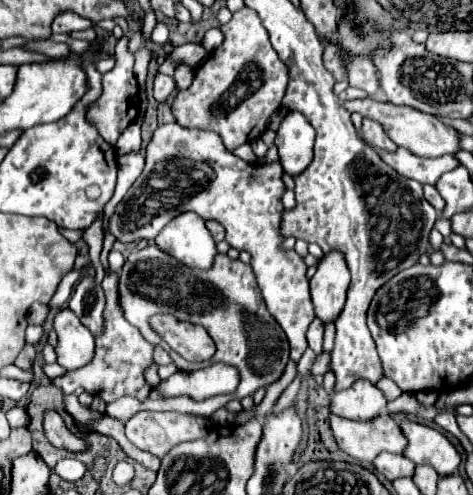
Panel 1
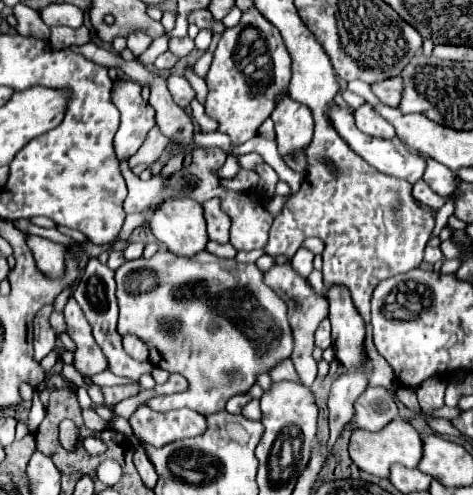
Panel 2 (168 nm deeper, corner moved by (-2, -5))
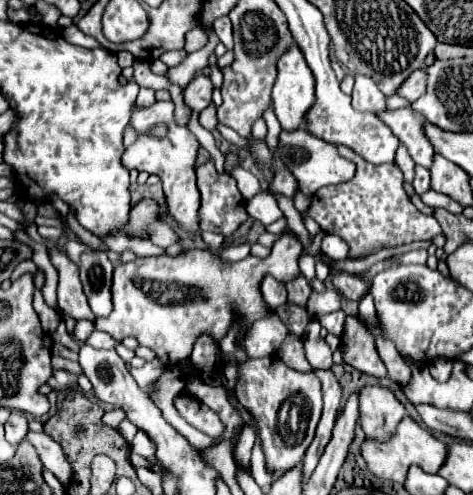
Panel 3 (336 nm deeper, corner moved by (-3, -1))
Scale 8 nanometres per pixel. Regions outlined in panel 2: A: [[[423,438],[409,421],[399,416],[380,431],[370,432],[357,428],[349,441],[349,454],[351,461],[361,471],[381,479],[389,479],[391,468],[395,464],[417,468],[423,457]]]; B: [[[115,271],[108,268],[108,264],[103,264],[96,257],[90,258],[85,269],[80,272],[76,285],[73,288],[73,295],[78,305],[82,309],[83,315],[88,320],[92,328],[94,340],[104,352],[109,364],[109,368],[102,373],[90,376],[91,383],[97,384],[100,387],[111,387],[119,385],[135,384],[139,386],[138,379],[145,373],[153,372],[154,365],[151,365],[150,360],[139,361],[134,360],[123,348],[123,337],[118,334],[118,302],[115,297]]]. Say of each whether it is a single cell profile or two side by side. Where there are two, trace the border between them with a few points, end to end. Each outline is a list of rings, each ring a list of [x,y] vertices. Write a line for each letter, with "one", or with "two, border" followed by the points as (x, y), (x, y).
A: one
B: two, border (109, 368), (116, 375), (137, 380)

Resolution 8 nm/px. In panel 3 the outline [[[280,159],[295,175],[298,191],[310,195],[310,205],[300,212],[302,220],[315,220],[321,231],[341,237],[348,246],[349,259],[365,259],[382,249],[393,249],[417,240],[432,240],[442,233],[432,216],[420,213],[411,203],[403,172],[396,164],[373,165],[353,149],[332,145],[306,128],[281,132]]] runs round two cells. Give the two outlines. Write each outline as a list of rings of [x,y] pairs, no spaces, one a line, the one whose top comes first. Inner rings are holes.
[[[306,128],[297,129],[295,132],[281,132],[278,139],[280,159],[295,175],[298,182],[298,191],[306,195],[315,193],[316,189],[327,185],[336,185],[347,182],[355,176],[356,165],[338,153],[336,145],[327,143],[315,137]]]
[[[337,146],[343,158],[356,165],[355,176],[347,182],[327,185],[310,195],[310,205],[300,212],[302,220],[315,220],[321,231],[341,237],[348,246],[349,259],[365,259],[382,249],[393,249],[417,240],[432,240],[442,233],[432,216],[420,213],[411,203],[403,172],[396,164],[373,165],[347,146]]]

